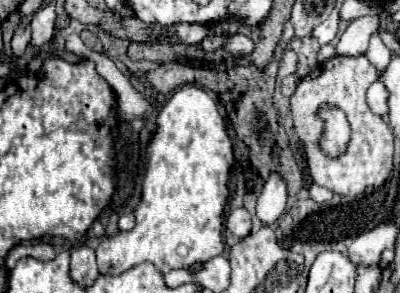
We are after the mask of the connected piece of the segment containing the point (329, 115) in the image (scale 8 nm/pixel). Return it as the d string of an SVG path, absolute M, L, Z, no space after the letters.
M322 104L318 114L324 120L324 130L320 136L322 152L328 158L342 156L350 142L350 124L348 124L346 114L332 104Z

